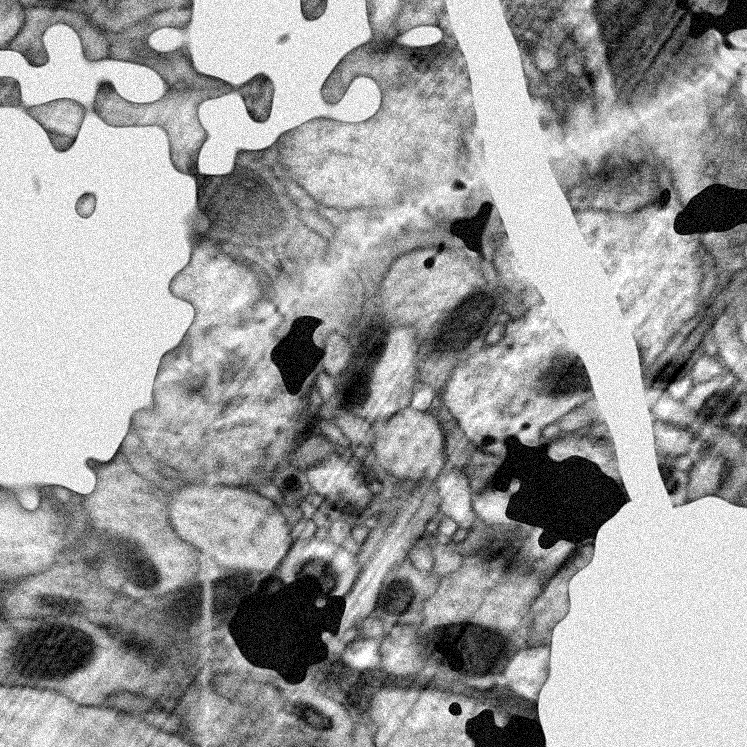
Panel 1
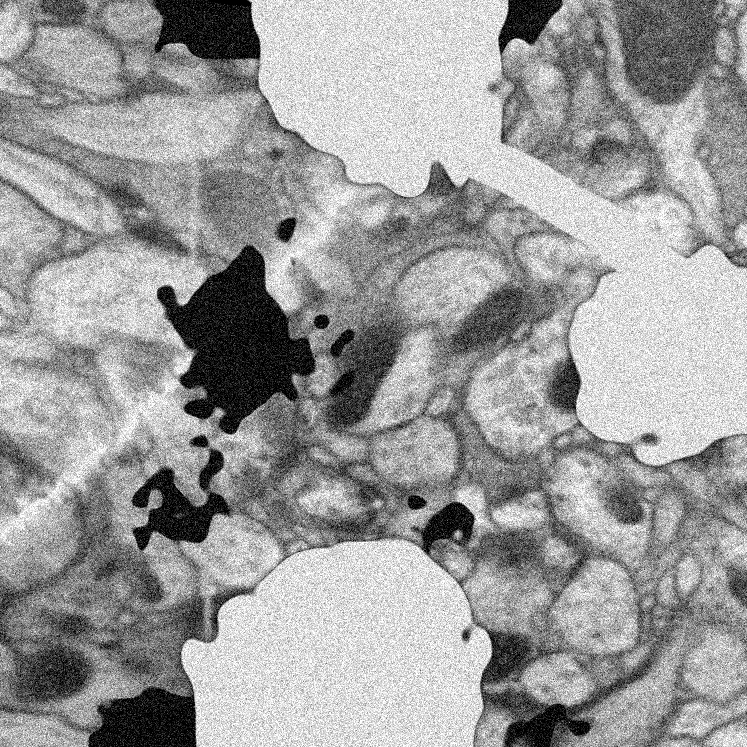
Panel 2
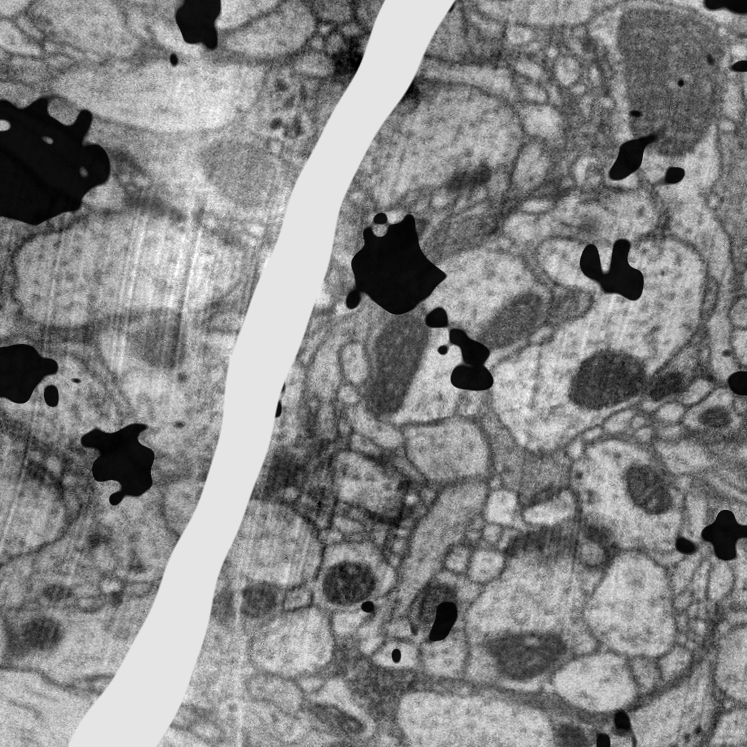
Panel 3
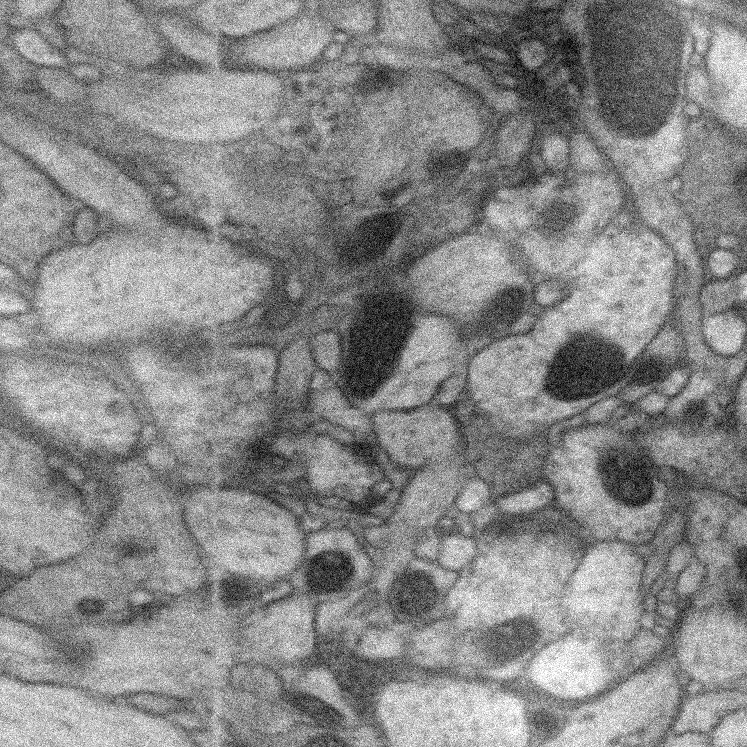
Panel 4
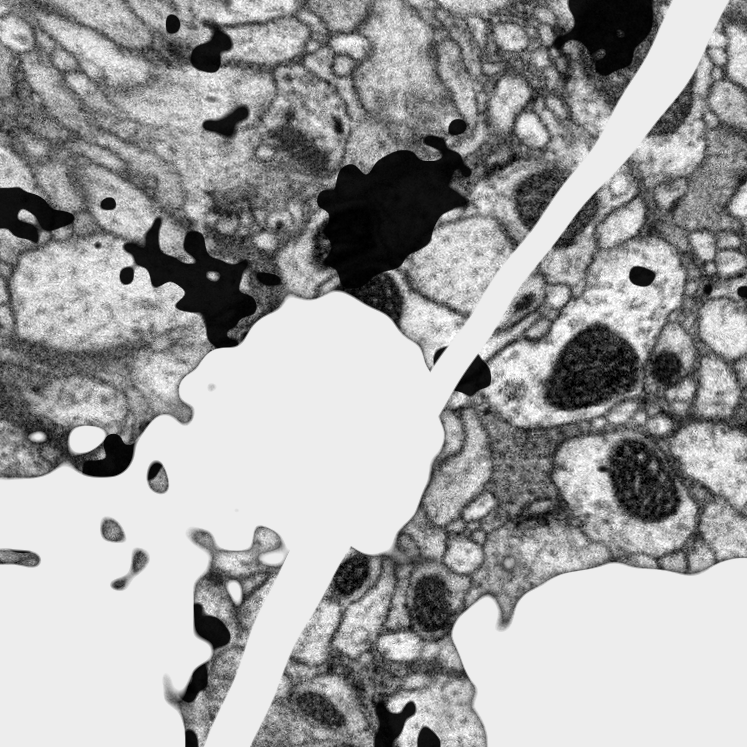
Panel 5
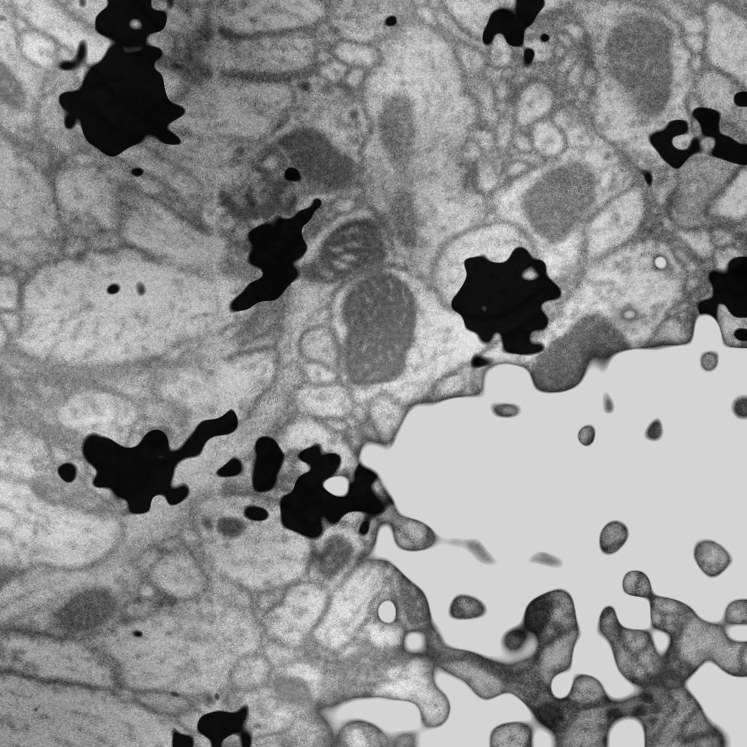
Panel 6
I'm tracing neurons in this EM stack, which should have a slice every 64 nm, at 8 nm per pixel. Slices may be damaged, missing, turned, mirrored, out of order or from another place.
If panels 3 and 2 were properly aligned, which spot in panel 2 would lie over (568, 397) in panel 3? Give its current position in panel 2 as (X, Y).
(542, 397)

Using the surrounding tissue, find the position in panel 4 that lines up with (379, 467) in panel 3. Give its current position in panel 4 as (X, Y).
(352, 455)

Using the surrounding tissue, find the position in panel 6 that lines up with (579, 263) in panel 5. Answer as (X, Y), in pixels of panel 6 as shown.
(573, 259)

